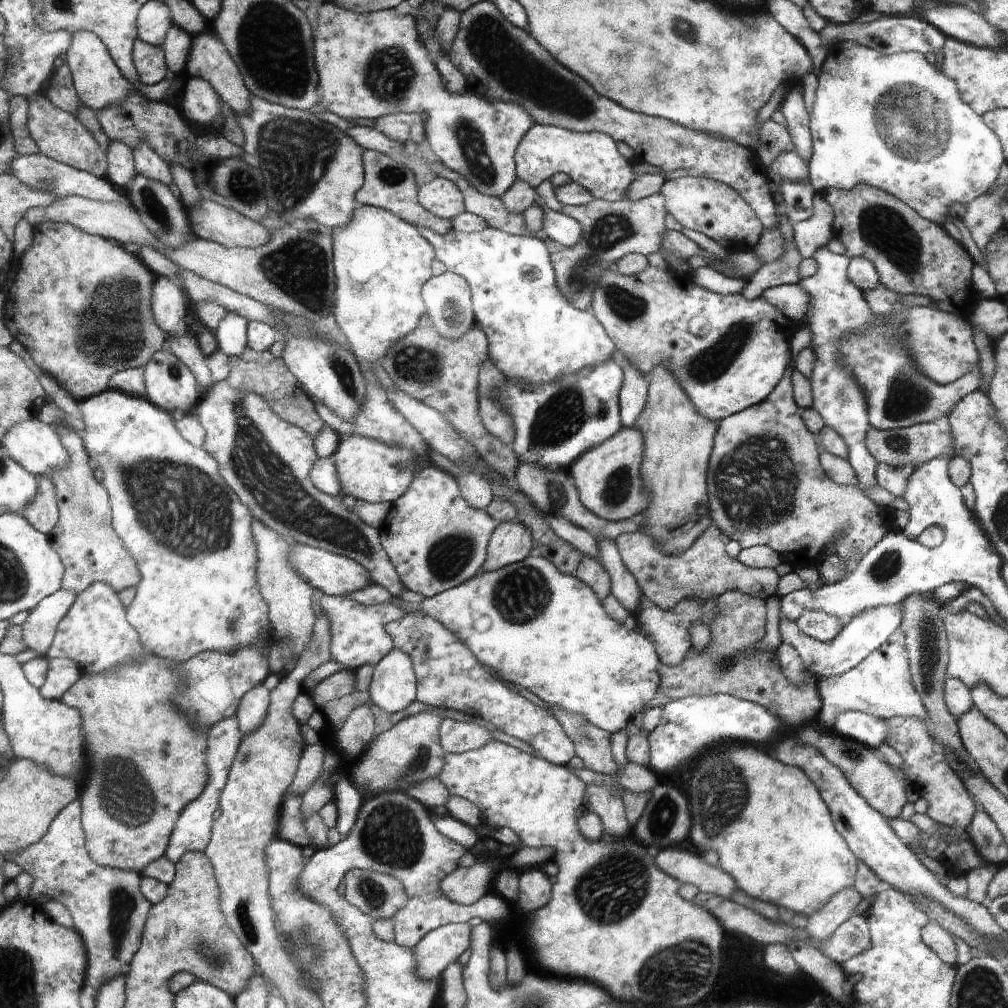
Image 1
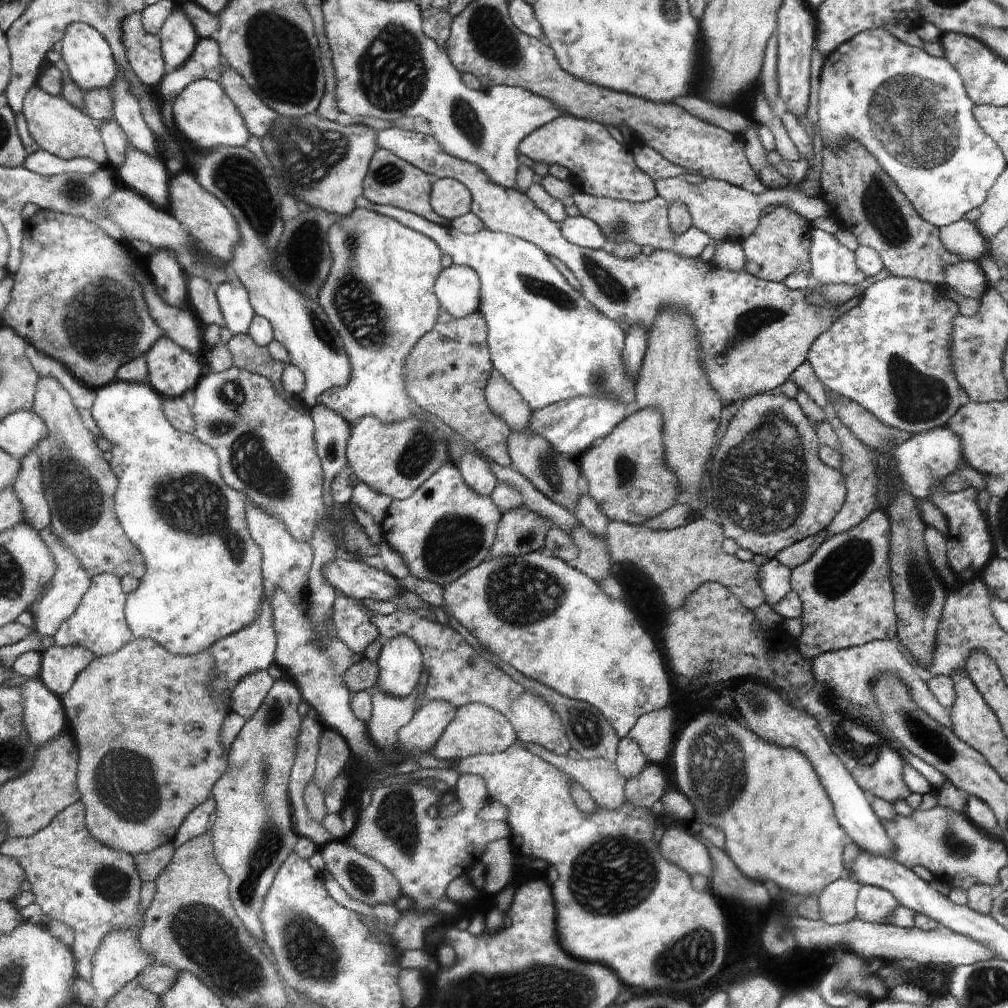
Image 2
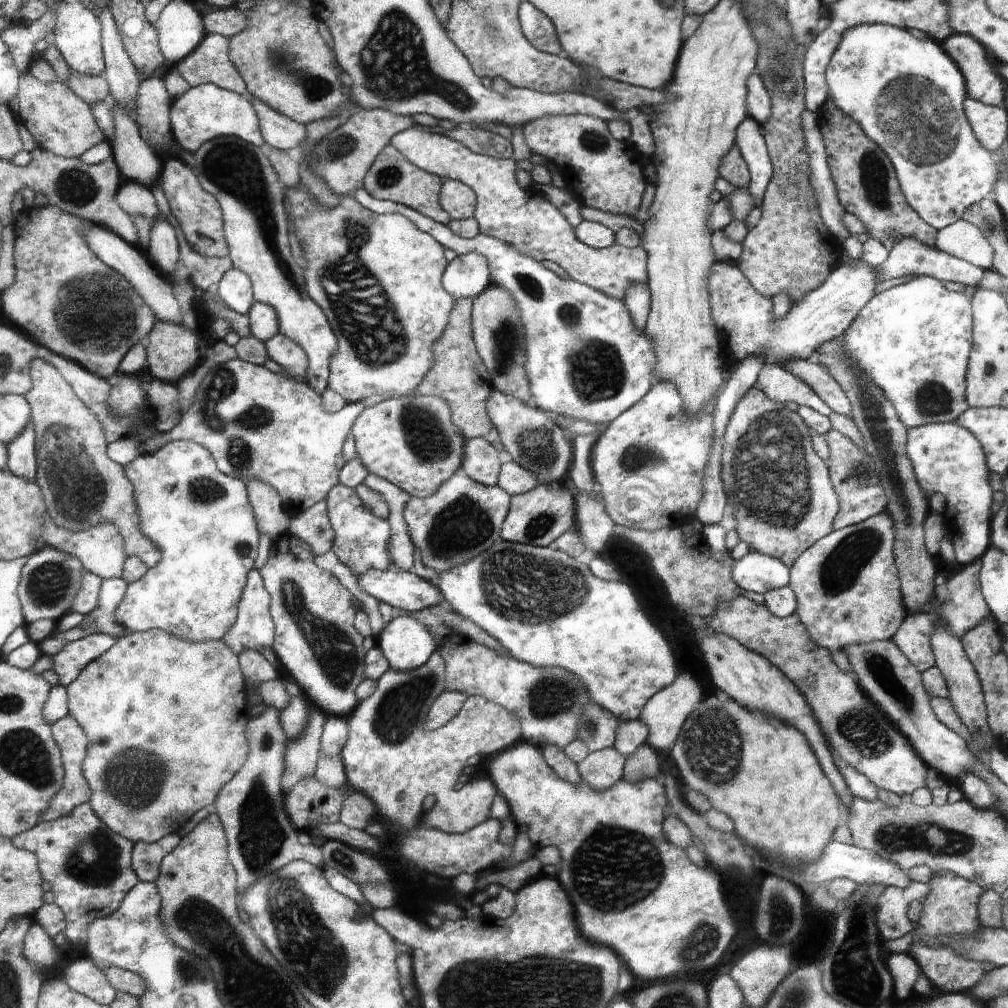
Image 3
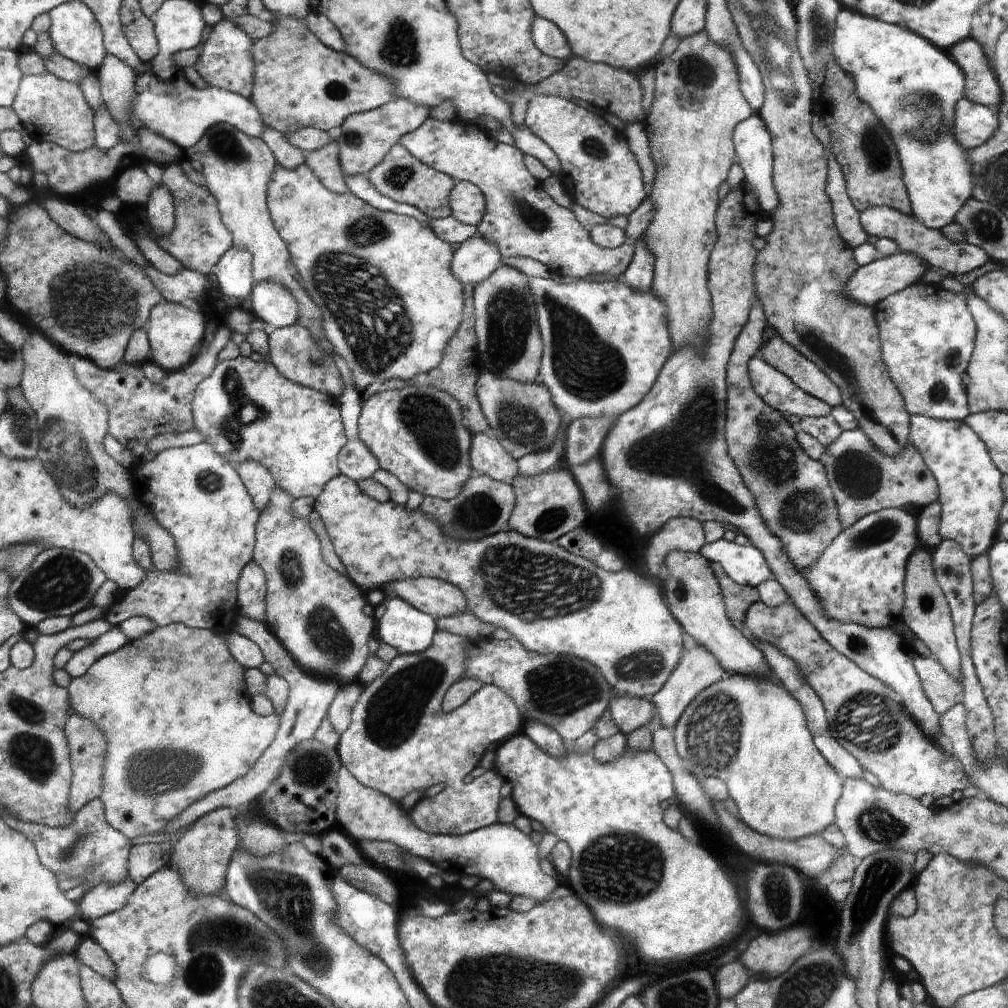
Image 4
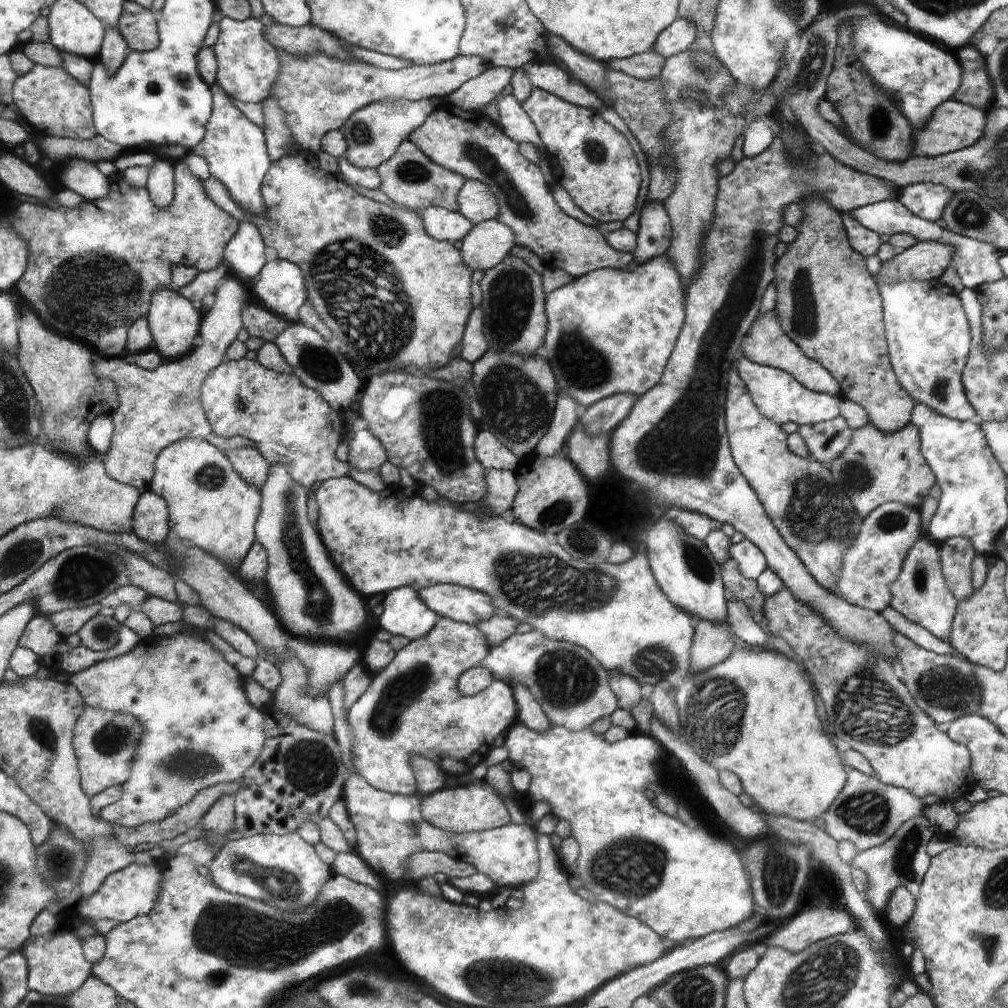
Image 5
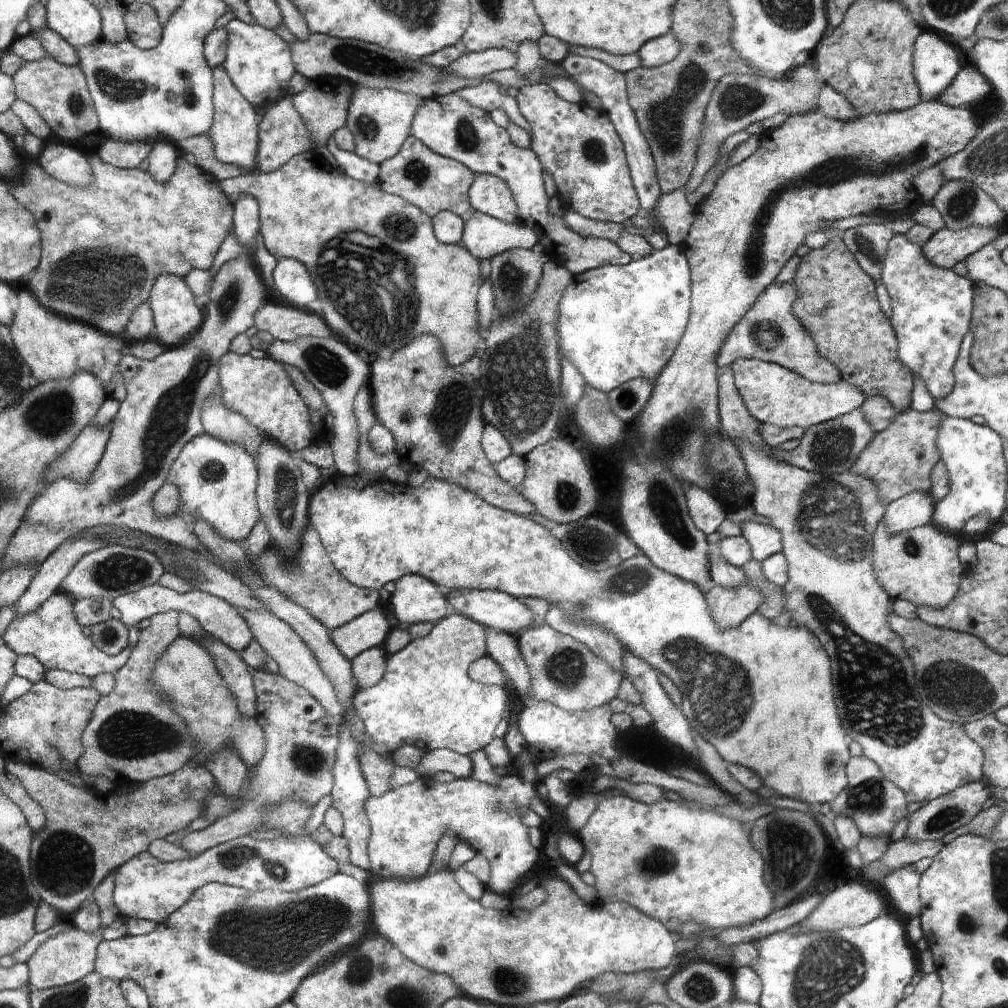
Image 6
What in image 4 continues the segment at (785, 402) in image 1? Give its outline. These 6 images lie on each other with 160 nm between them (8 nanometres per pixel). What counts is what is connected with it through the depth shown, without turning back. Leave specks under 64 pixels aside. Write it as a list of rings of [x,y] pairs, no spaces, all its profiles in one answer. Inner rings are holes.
[[[756,298],[751,308],[750,322],[744,326],[738,336],[733,354],[728,362],[726,441],[731,459],[735,461],[745,484],[753,492],[761,516],[772,528],[772,532],[783,542],[791,561],[798,569],[803,570],[814,567],[819,562],[827,548],[843,532],[844,526],[841,524],[839,505],[835,500],[826,466],[822,465],[819,460],[812,460],[803,451],[794,436],[796,434],[794,428],[786,420],[786,415],[768,405],[758,395],[751,383],[751,358],[758,354],[763,342],[773,332],[774,329],[768,323],[763,306]]]

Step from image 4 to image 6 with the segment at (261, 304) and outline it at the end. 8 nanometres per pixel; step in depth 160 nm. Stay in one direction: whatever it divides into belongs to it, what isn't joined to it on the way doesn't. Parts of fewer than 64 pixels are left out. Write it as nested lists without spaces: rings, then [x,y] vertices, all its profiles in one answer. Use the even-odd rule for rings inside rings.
[[[277,259],[273,280],[273,286],[288,304],[293,303],[296,307],[307,306],[312,311],[320,312],[318,289],[307,266],[298,259]]]

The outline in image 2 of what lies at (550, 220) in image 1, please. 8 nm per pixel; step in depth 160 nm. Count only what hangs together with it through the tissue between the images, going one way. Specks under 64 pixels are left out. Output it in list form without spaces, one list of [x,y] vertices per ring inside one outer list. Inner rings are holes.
[[[580,215],[566,218],[560,224],[561,232],[572,244],[589,249],[608,249],[604,232],[592,219]]]

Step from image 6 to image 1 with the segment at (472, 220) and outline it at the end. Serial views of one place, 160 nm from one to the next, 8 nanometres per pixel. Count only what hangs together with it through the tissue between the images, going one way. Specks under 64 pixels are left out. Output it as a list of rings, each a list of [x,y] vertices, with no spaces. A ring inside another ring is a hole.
[[[446,271],[428,280],[423,288],[423,296],[434,329],[444,338],[456,340],[466,334],[474,324],[474,304],[472,288],[468,280],[459,274]]]

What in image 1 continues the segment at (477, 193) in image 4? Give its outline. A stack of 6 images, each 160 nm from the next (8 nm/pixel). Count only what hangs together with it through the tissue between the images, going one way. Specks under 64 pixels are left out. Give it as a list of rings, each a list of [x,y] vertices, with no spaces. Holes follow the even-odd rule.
[[[435,177],[420,187],[421,204],[436,216],[451,220],[466,210],[463,191],[451,180]]]

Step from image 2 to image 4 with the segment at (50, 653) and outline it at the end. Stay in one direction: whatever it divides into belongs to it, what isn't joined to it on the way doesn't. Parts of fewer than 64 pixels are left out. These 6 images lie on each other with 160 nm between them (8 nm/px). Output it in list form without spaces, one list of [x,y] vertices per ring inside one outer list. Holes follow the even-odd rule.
[[[204,441],[190,446],[170,447],[159,452],[154,460],[140,460],[132,464],[129,471],[136,500],[147,506],[157,523],[175,538],[179,550],[179,570],[168,572],[152,569],[138,587],[125,592],[122,600],[116,600],[104,611],[103,618],[112,627],[87,647],[73,654],[65,666],[72,679],[86,674],[104,655],[117,652],[130,642],[118,625],[133,616],[147,616],[158,627],[182,623],[189,627],[212,629],[215,633],[226,636],[235,624],[239,576],[244,566],[254,560],[260,508],[254,504],[250,493],[246,492],[246,486],[243,480],[240,480],[241,476],[236,474],[230,462],[220,452],[216,452],[216,448],[211,444]]]

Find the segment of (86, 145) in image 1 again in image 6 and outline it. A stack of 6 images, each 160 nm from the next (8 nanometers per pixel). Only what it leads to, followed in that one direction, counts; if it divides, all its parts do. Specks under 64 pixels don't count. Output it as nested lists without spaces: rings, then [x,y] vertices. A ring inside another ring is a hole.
[[[46,55],[40,60],[24,61],[14,77],[19,99],[33,104],[62,140],[77,145],[78,138],[92,134],[98,128],[94,100],[83,69],[78,65],[65,65],[53,56]]]

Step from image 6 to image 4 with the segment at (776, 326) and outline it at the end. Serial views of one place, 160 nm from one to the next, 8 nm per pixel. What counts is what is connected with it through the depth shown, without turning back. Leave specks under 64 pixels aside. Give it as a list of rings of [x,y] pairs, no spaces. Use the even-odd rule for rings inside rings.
[[[777,332],[763,342],[758,354],[773,368],[789,376],[804,392],[832,406],[842,404],[842,390],[799,350],[788,344]]]

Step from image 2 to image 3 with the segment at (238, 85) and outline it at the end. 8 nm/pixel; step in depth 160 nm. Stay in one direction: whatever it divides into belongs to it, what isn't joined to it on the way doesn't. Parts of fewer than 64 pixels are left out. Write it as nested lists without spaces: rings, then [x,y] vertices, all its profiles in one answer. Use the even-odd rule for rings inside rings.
[[[248,96],[259,118],[259,128],[266,144],[274,149],[292,151],[307,137],[306,127],[283,114],[272,110],[266,103]]]

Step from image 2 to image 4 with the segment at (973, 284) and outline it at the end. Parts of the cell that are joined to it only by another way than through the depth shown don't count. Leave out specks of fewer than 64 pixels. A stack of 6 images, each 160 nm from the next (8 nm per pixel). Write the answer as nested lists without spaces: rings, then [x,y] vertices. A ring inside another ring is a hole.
[[[871,206],[859,213],[859,221],[863,229],[872,236],[886,237],[896,241],[902,252],[916,253],[926,264],[934,270],[952,276],[964,276],[984,266],[989,260],[988,252],[983,248],[970,244],[967,240],[961,243],[951,241],[938,229],[928,228],[914,215],[905,215],[898,209],[889,206]]]

